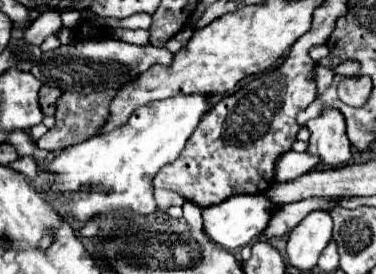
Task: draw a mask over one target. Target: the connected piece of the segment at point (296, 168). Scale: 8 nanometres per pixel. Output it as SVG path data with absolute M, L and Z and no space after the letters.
M286 152L278 164L276 164L276 180L278 182L286 182L286 180L294 180L314 168L318 168L322 162L312 156L312 154L306 154L306 152Z

